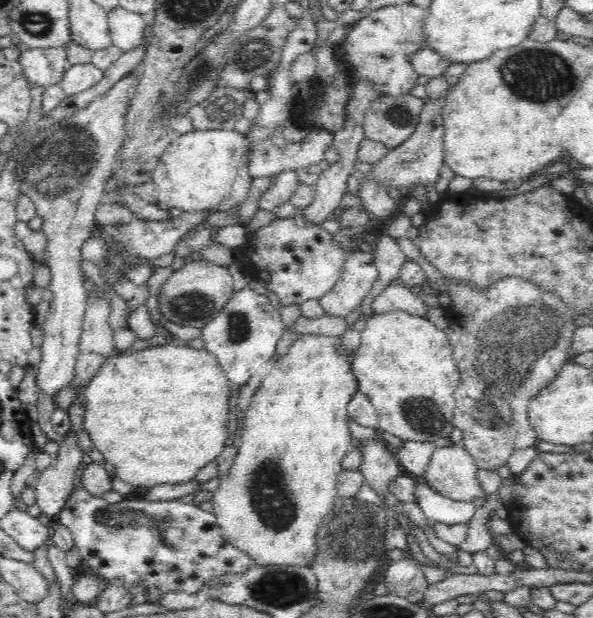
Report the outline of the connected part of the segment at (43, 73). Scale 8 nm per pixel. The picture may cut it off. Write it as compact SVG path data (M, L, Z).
M65 47L29 48L21 51L17 60L22 64L27 80L46 90L52 85L60 85L64 73L71 67Z

